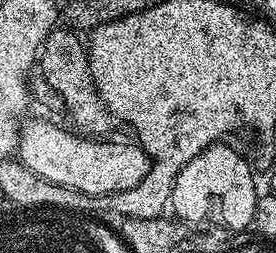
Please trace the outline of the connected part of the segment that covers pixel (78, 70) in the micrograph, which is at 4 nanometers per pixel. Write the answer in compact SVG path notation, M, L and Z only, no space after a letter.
M67 26L53 28L40 48L38 72L64 99L64 111L72 119L71 127L89 138L104 138L109 135L108 127L114 120L94 86L85 41L76 36L79 35Z

